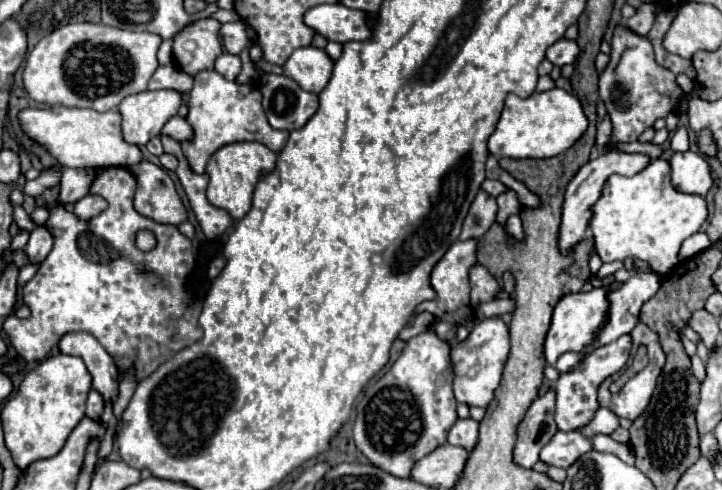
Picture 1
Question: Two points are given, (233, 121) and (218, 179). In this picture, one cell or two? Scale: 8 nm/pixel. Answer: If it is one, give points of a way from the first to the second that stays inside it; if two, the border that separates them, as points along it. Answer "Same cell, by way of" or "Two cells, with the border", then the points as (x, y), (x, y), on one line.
Two cells, with the border (206, 173), (206, 167), (211, 156), (219, 148), (227, 144), (260, 142), (278, 155)

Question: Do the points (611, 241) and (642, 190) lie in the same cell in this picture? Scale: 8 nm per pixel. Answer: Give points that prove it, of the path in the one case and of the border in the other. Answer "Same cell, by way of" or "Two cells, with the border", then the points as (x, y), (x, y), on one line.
Same cell, by way of (634, 217)

